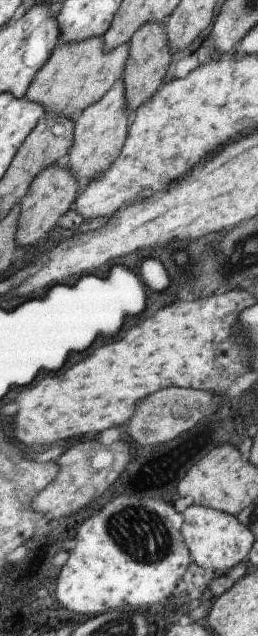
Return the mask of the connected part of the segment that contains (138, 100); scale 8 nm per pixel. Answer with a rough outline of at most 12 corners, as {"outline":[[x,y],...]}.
{"outline":[[145,23],[127,44],[120,79],[126,114],[165,82],[172,52],[163,25]]}

